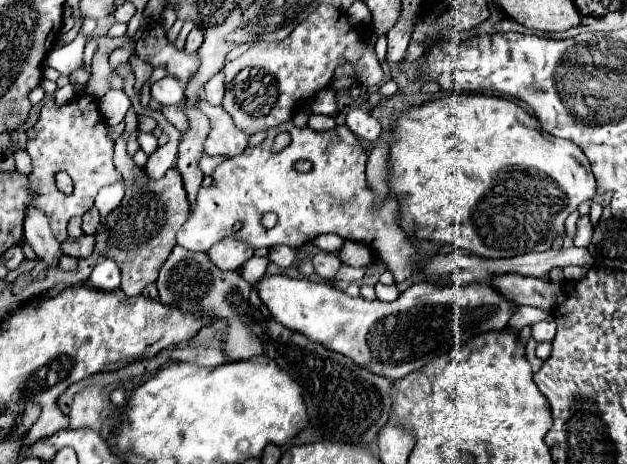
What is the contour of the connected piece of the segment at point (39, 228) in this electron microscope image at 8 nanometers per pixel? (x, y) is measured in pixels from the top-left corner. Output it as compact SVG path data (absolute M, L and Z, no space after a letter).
M29 205L23 221L23 235L45 265L57 265L61 257L61 249L59 249L59 241L51 233L45 211L41 211L35 205Z

